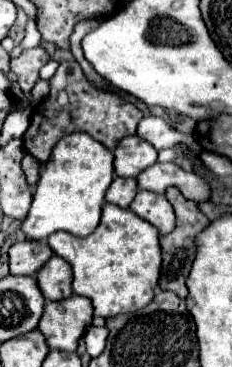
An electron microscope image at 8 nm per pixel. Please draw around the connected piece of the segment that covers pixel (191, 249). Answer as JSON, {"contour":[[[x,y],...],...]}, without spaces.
{"contour":[[[167,189],[165,191],[169,203],[173,205],[175,209],[175,215],[177,215],[177,223],[175,223],[175,229],[167,235],[163,235],[159,239],[161,243],[161,251],[163,251],[163,269],[161,269],[161,279],[159,279],[159,287],[163,291],[173,291],[177,297],[185,299],[187,297],[187,285],[185,285],[185,279],[191,271],[191,265],[193,265],[193,259],[195,259],[195,253],[197,253],[197,241],[195,237],[209,227],[209,219],[201,213],[199,205],[195,201],[189,201],[181,195],[179,189]]]}

